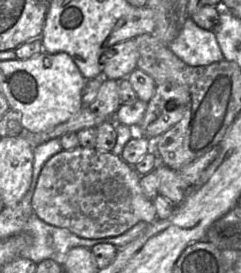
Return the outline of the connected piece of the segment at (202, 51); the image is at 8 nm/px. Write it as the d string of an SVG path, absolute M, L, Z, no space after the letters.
M191 18L169 49L190 66L207 66L224 59L214 32L199 27Z

